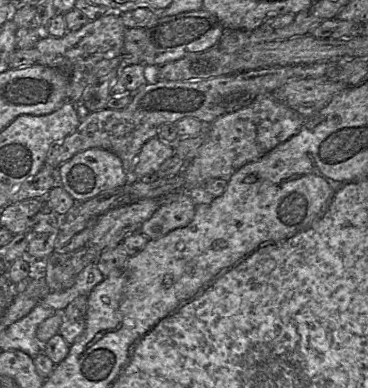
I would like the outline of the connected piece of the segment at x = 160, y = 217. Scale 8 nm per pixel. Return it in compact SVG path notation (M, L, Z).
M185 190L162 198L154 214L146 220L140 232L150 240L158 239L172 230L187 226L194 218L196 205Z

